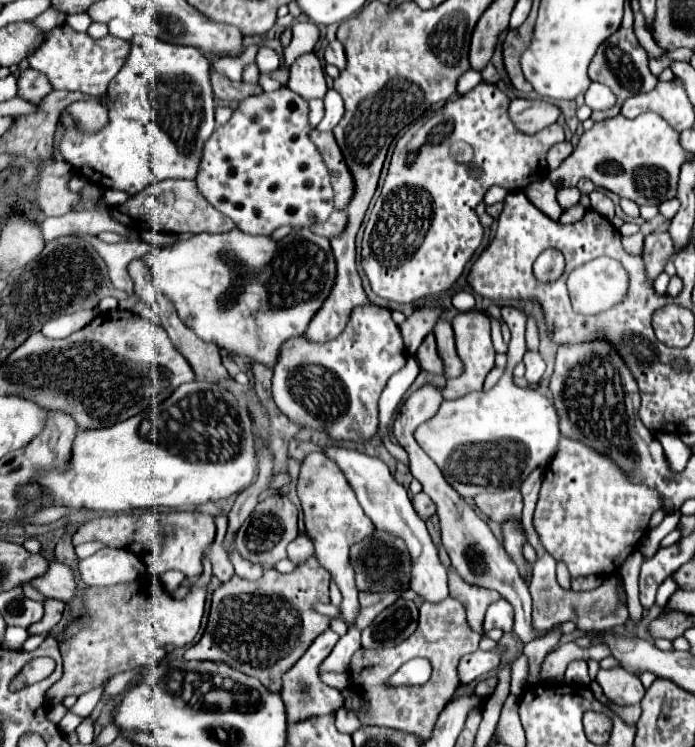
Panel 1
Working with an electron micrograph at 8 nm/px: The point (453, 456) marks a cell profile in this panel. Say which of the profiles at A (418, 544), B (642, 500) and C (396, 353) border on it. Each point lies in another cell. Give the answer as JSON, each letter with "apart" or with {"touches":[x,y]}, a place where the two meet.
{"A":"apart","B":{"touches":[554,453]},"C":"apart"}

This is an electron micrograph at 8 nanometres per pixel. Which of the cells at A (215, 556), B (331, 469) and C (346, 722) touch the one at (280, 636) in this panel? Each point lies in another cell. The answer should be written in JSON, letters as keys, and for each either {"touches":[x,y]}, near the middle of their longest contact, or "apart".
{"A":{"touches":[224,582]},"B":{"touches":[322,565]},"C":"apart"}

